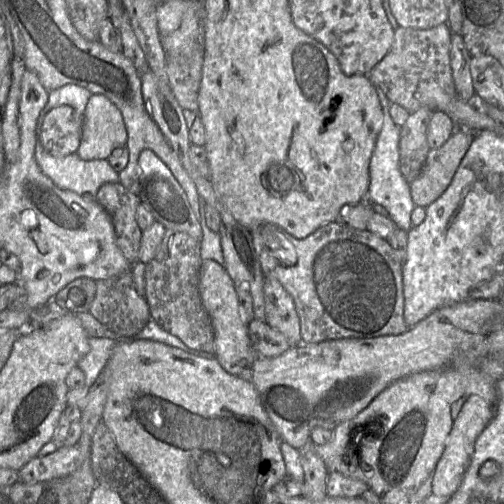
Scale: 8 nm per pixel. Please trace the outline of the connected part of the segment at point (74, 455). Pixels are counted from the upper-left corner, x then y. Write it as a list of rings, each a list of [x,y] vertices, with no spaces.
[[[64,446],[46,456],[36,456],[19,471],[19,481],[25,484],[61,479],[72,474],[77,467],[79,449]]]

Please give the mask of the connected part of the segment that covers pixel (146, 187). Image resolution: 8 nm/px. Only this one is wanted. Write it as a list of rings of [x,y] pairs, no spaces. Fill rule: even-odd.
[[[142,150],[138,159],[139,192],[138,198],[153,215],[154,221],[161,223],[166,229],[185,232],[197,241],[202,238],[202,228],[187,196],[171,170],[150,150]]]

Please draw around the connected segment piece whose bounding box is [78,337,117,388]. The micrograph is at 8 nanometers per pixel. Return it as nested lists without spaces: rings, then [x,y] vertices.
[[[89,338],[89,352],[78,363],[85,375],[85,386],[90,388],[106,366],[116,341],[109,338]]]

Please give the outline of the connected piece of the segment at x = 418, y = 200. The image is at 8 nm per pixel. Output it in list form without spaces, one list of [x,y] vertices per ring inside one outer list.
[[[457,127],[439,148],[430,149],[419,176],[410,183],[415,206],[426,208],[447,189],[476,133]]]

